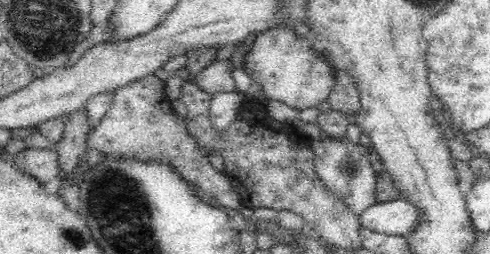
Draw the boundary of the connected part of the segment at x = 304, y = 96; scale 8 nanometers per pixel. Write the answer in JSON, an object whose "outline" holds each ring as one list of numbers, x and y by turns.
{"outline":[[285,26,257,33,252,48,243,56,243,69,251,81,261,86,267,100,281,101,301,111,326,101,335,85,335,76,325,56,309,46,307,39,297,35,293,28]]}

